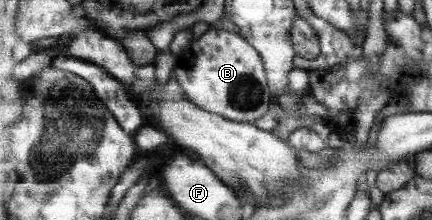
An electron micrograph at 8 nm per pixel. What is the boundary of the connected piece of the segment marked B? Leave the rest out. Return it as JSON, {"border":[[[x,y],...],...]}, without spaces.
{"border":[[[209,28],[209,30],[196,39],[192,39],[190,43],[182,49],[177,55],[175,67],[172,76],[180,82],[180,85],[186,92],[186,97],[198,104],[202,109],[209,112],[219,113],[221,116],[234,121],[247,121],[255,123],[269,110],[269,106],[273,103],[270,85],[266,75],[265,61],[261,58],[257,49],[240,34],[233,34],[227,30],[217,30],[217,28]]]}

